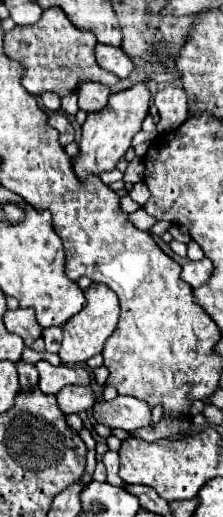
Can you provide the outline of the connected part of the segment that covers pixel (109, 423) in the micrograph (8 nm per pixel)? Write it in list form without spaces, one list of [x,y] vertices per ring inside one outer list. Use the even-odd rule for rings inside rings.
[[[116,397],[114,401],[98,401],[92,417],[110,429],[132,431],[150,425],[150,407],[134,397]]]

